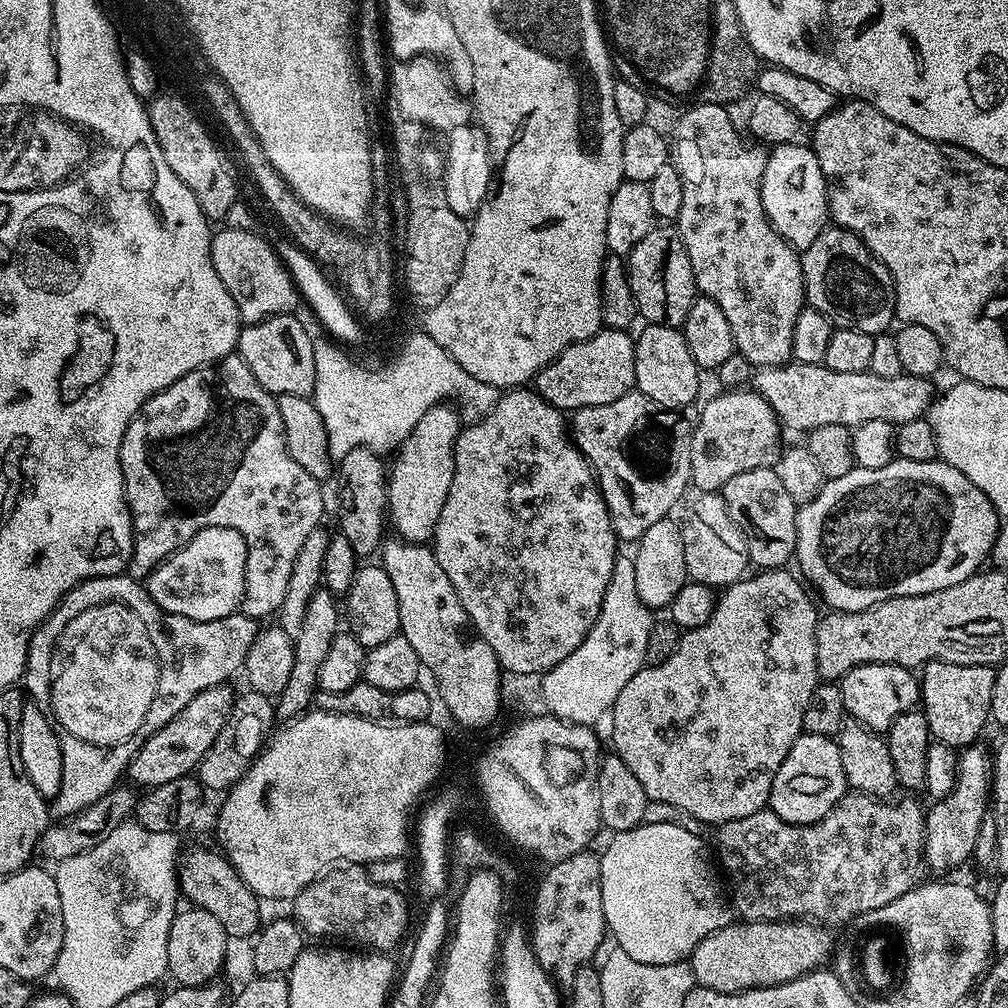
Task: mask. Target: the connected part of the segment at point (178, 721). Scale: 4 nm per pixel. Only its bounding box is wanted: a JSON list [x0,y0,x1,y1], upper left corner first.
[127,684,234,790]

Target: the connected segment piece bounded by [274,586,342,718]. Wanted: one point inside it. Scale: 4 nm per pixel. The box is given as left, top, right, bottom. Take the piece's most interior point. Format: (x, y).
(322, 621)

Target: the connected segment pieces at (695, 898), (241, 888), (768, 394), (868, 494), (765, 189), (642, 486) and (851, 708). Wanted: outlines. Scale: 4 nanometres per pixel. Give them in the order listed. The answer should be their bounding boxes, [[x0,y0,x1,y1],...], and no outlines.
[[599,823,733,962],[178,848,261,937],[754,362,934,434],[794,458,1001,612],[760,142,829,250],[570,390,694,542],[838,664,920,733]]

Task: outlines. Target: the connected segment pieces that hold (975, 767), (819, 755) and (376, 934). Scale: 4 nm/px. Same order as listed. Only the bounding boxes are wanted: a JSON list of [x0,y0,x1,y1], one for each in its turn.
[[923,743,993,872],[768,734,848,824],[291,864,409,954]]

